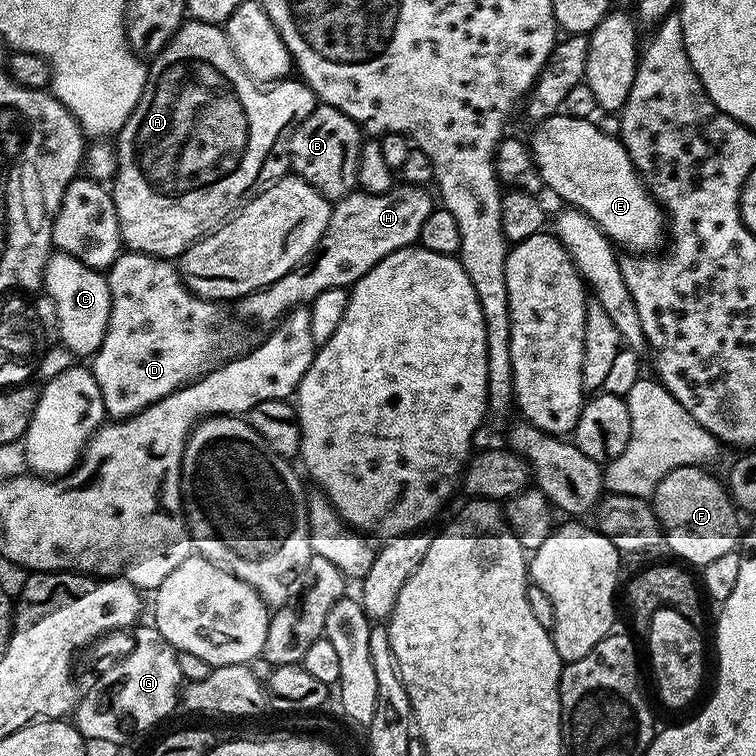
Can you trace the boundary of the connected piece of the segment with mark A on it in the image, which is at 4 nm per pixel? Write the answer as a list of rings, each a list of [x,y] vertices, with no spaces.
[[[195,18],[181,24],[164,51],[159,52],[148,64],[148,81],[142,90],[142,98],[138,106],[134,106],[130,118],[124,123],[114,140],[116,174],[110,181],[110,191],[118,214],[123,247],[130,252],[144,252],[148,256],[162,256],[165,260],[175,261],[191,244],[210,235],[225,220],[235,216],[260,189],[273,184],[289,171],[288,144],[292,140],[294,130],[317,107],[318,101],[312,89],[299,78],[285,78],[267,86],[261,86],[252,80],[246,74],[246,70],[238,66],[238,58],[234,58],[234,50],[230,50],[230,42],[221,25],[207,24]]]

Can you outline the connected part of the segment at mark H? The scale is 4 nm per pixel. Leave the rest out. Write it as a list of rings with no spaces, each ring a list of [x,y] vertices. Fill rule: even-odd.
[[[401,183],[382,194],[357,190],[335,201],[326,234],[322,234],[316,244],[310,263],[290,270],[268,288],[259,288],[248,296],[241,296],[238,301],[239,315],[245,321],[248,319],[256,324],[275,325],[293,308],[311,304],[318,294],[322,294],[322,290],[348,288],[391,252],[415,245],[420,239],[422,222],[426,222],[434,207],[433,193],[427,191],[429,189],[424,186]]]

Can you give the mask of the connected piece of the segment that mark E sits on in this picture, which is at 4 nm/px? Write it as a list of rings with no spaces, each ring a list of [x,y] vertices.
[[[557,114],[539,121],[532,132],[530,147],[536,169],[540,171],[540,183],[549,188],[565,205],[585,212],[612,241],[613,245],[632,254],[652,254],[665,243],[666,217],[659,204],[645,188],[643,180],[630,162],[628,152],[615,135],[603,132],[591,119],[582,116]]]

